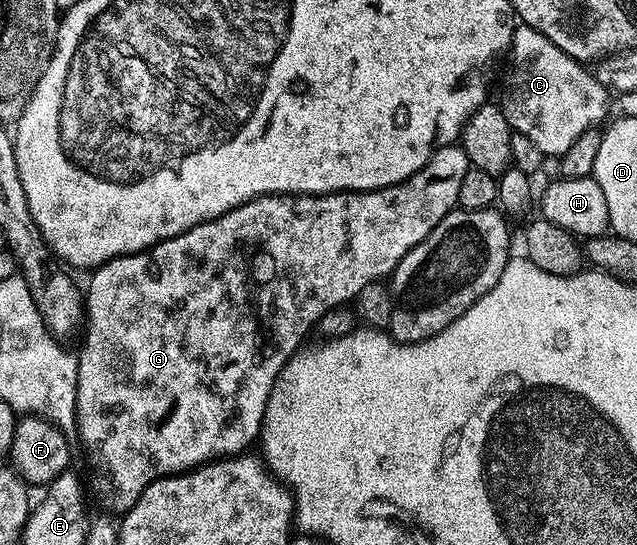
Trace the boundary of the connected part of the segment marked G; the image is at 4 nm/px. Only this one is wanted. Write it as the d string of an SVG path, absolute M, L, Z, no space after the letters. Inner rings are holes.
M461 144L444 145L435 148L434 154L428 159L428 163L424 163L424 167L420 167L420 171L416 171L408 179L404 179L395 185L389 185L383 189L370 189L366 193L320 193L317 195L271 195L269 197L255 197L252 201L245 201L243 205L237 205L235 209L228 210L224 215L220 215L211 221L200 223L196 227L192 227L187 233L181 233L178 237L173 237L167 241L159 241L156 245L151 245L149 249L144 249L140 253L129 253L123 257L114 257L111 261L105 261L103 265L99 265L97 269L89 274L90 286L84 289L84 329L86 325L86 338L82 341L82 350L77 350L78 359L78 390L76 391L76 411L78 412L78 435L81 444L86 444L96 456L102 457L102 461L106 464L106 469L110 472L110 481L114 484L114 489L118 493L114 493L110 497L112 504L118 508L118 511L130 509L136 503L136 499L147 487L157 481L160 477L173 477L176 473L187 472L197 466L205 465L215 459L225 459L241 454L250 444L259 440L262 432L262 420L264 419L264 411L266 410L266 400L270 397L270 392L274 386L274 380L280 375L280 371L285 367L291 357L299 352L302 340L306 336L311 335L315 325L326 312L331 312L339 307L346 307L360 295L360 291L364 287L374 282L381 282L383 279L389 278L394 272L394 268L401 263L404 255L408 255L408 251L412 251L412 247L416 247L422 242L429 233L436 227L436 223L440 223L440 219L444 219L444 215L448 215L458 205L458 196L460 195L460 182L463 181L466 172L471 169L468 155L463 151ZM114 357L122 364L122 369L114 369Z

